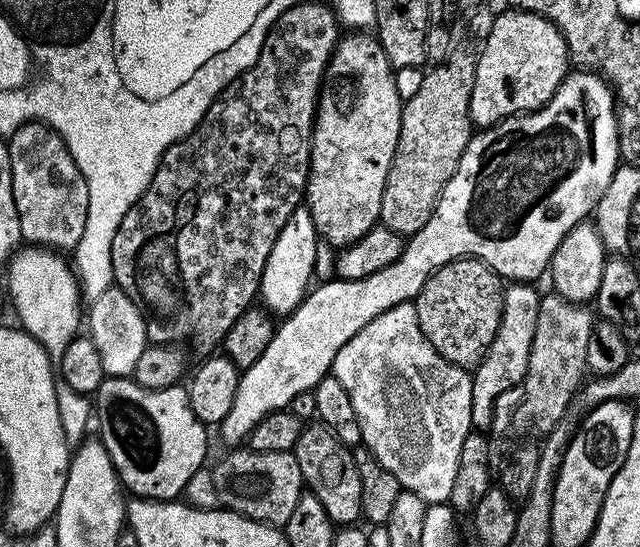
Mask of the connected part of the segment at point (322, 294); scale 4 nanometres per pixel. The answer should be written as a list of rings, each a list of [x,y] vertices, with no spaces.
[[[590,71],[568,72],[553,99],[535,112],[506,117],[493,126],[480,128],[465,147],[461,163],[457,163],[457,171],[453,171],[449,183],[445,183],[425,227],[406,238],[403,254],[398,259],[389,263],[389,267],[381,267],[381,271],[373,271],[373,275],[365,275],[365,279],[327,279],[319,283],[324,285],[316,284],[303,302],[282,318],[269,347],[265,347],[265,355],[261,355],[253,367],[242,370],[237,395],[233,395],[233,407],[229,407],[229,415],[218,425],[217,433],[223,436],[227,447],[242,446],[265,415],[287,409],[290,401],[302,393],[310,394],[317,382],[332,372],[337,351],[341,351],[365,323],[393,307],[414,302],[431,274],[445,263],[458,257],[475,257],[511,283],[531,283],[536,280],[534,277],[542,273],[544,276],[561,239],[569,235],[578,221],[588,220],[620,164],[615,95],[599,74]]]

